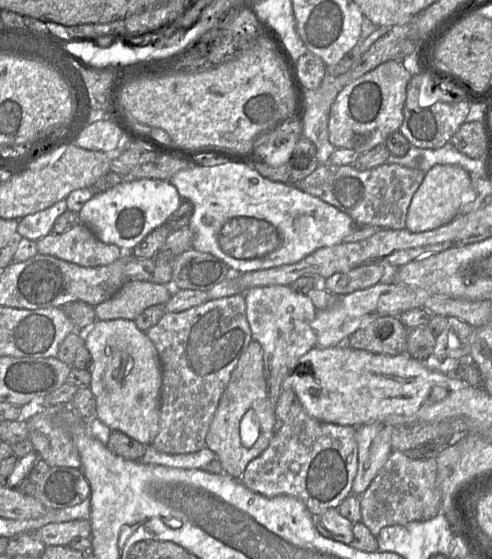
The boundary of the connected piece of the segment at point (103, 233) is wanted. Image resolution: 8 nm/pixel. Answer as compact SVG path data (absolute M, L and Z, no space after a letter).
M125 179L103 193L94 194L78 212L81 224L88 226L95 236L105 244L113 244L130 253L152 230L163 225L169 216L174 213L181 204L181 196L176 187L170 181L159 179Z

